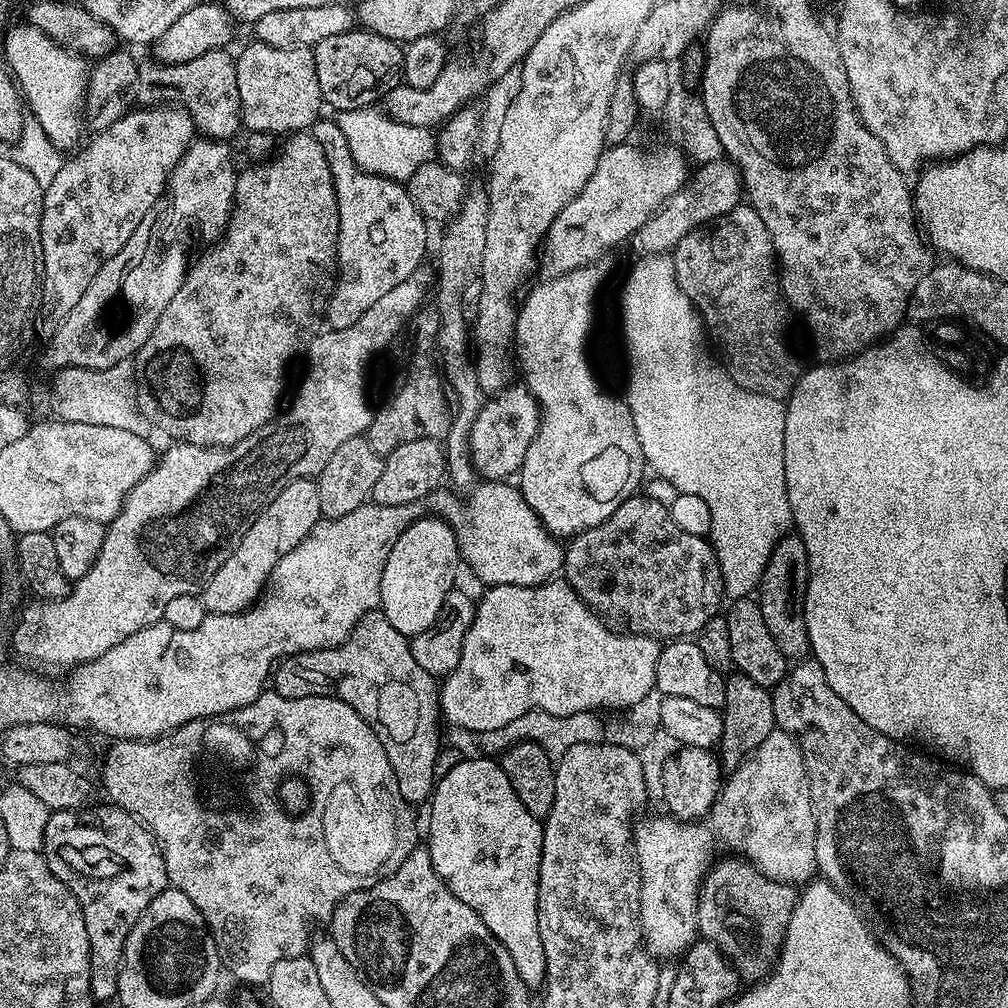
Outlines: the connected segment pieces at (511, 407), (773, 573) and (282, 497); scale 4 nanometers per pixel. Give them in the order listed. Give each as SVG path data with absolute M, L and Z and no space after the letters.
M513 382L485 399L468 435L472 465L485 481L504 482L519 473L526 450L540 429L540 410L532 391L520 382Z
M789 534L772 547L772 553L766 562L766 570L760 579L758 603L762 610L762 618L766 618L766 626L770 629L778 650L782 650L782 654L792 662L807 657L810 652L810 638L806 630L806 614L804 613L807 589L806 546L799 534Z
M312 478L290 482L290 486L286 486L281 490L274 498L274 502L270 502L270 506L266 506L263 512L248 524L246 534L240 539L240 545L224 559L218 571L211 573L207 577L202 589L205 609L209 613L218 616L222 614L235 616L251 609L261 599L268 582L268 577L272 575L273 566L290 550L294 550L294 546L298 546L298 542L302 542L302 538L306 538L306 534L310 534L312 527L321 519L319 483Z

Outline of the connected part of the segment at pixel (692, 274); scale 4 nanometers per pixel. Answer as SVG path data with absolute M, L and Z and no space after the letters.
M737 206L725 219L719 221L718 228L720 236L693 234L682 238L682 242L678 242L672 249L670 259L676 271L676 281L700 313L705 329L711 333L711 343L718 352L720 347L719 355L726 361L728 373L734 382L751 392L766 394L781 402L787 401L806 368L800 365L796 348L792 345L792 332L788 329L790 305L780 291L778 261L772 249L770 230L766 230L766 222L762 222L762 218L758 218L750 206Z

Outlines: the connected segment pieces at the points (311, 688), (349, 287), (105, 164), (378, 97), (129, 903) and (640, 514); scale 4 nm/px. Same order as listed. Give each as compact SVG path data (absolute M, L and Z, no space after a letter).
M377 610L368 612L362 619L357 622L354 630L349 634L346 642L342 647L334 648L331 650L318 650L317 652L303 652L297 656L285 656L283 660L279 661L274 668L274 691L282 698L306 698L307 696L323 696L323 695L336 695L339 700L346 702L351 706L356 713L363 718L364 721L374 730L375 736L382 744L382 748L386 752L387 760L394 770L394 776L397 779L398 790L401 792L402 798L409 804L409 806L417 806L429 799L432 794L433 787L438 779L438 771L436 772L436 759L440 756L440 732L436 729L436 720L438 724L438 682L435 677L419 666L418 662L414 661L412 654L411 641L409 637L401 634L400 631L395 630L388 619L384 616L383 612Z
M317 119L310 134L322 146L322 154L326 154L338 198L338 271L326 313L327 327L334 329L354 326L382 294L394 290L398 282L406 282L410 274L421 268L428 248L429 225L418 206L410 202L407 187L401 181L363 172L354 162L346 136L338 130L335 119L324 119Z
M171 102L140 106L125 111L118 122L95 133L73 160L63 161L54 182L44 190L42 206L42 283L40 311L36 314L36 332L41 341L52 339L56 327L74 310L78 298L86 294L94 274L126 246L142 218L150 215L156 199L165 195L174 166L178 166L182 154L186 154L197 136L185 108Z
M353 30L322 38L314 49L314 70L318 70L320 99L336 112L358 110L383 101L387 92L402 82L404 53L395 40L387 40L367 30Z
M107 806L108 808L89 807L87 810L78 812L52 812L46 822L46 834L44 835L44 846L42 855L46 866L50 866L50 874L54 874L54 878L58 878L58 882L62 882L74 894L74 898L78 898L78 906L84 915L86 922L86 934L90 942L90 990L92 991L93 1001L100 1000L116 1000L116 983L118 982L118 974L120 973L120 960L124 957L124 947L126 946L126 938L130 934L130 930L138 922L138 918L146 910L146 906L150 906L150 902L157 896L163 888L169 887L168 875L166 874L166 866L164 859L160 853L160 848L156 844L156 838L136 819L131 812L123 812L121 808L115 806Z
M634 494L598 526L571 537L564 548L563 579L576 591L580 601L597 616L623 626L637 636L654 636L668 642L673 638L692 638L721 611L724 583L716 551L705 537L682 534L670 518L667 503L652 496Z

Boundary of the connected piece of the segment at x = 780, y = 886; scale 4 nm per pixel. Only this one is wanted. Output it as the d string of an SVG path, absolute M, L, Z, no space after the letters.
M743 858L728 859L732 860L717 859L700 884L696 926L699 935L726 957L743 979L759 982L776 966L798 892L791 884L763 876Z

